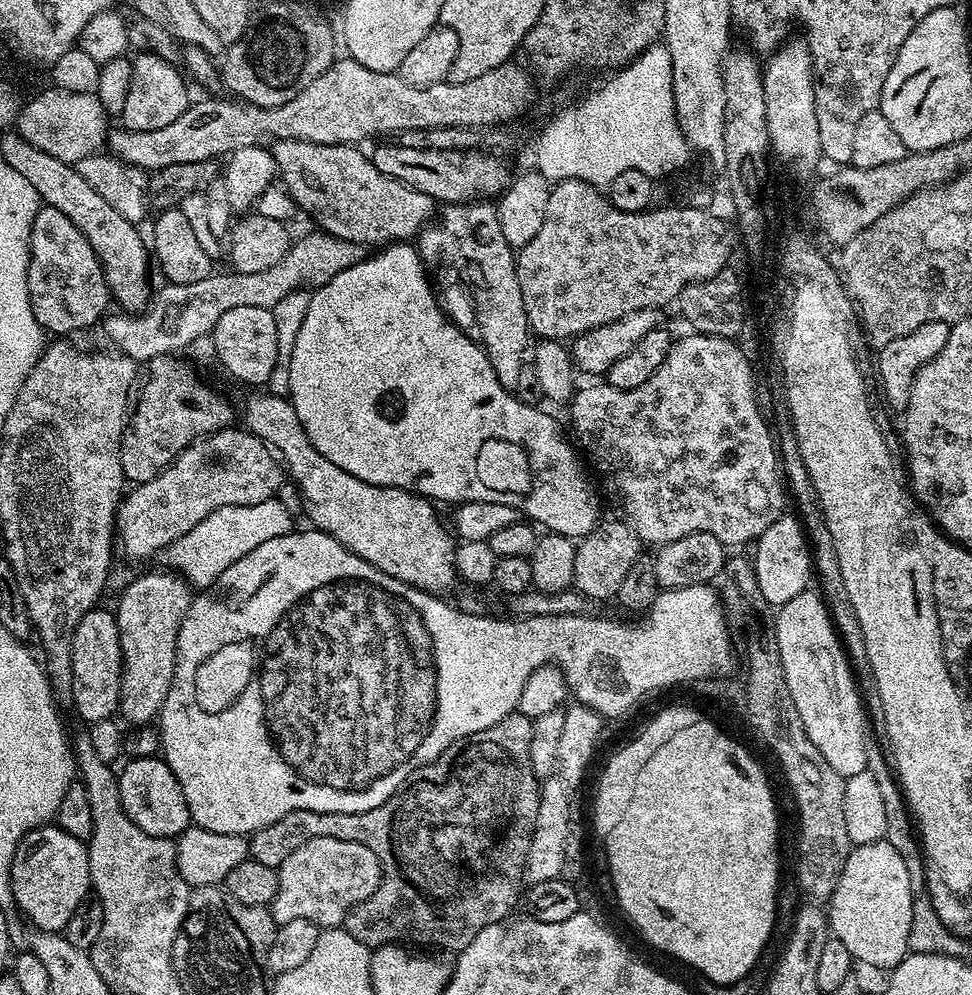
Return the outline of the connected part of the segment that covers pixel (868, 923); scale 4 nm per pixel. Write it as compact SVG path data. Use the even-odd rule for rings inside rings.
M883 839L878 842L870 842L869 844L857 844L852 851L848 853L846 858L846 866L842 870L842 874L838 878L838 886L832 892L830 899L826 904L826 915L828 917L828 926L831 935L835 939L842 942L842 946L846 946L846 950L850 950L853 961L869 964L872 968L885 968L891 970L897 964L901 964L908 955L908 939L910 938L910 922L912 921L912 902L914 893L910 890L910 874L906 874L906 862L902 862L902 854L898 854L898 850L894 850L894 846L890 846L888 841Z

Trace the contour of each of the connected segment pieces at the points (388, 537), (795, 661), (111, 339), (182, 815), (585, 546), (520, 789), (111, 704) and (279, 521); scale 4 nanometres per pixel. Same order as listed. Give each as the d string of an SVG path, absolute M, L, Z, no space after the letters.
M256 390L244 404L243 427L253 432L259 440L278 453L291 483L300 489L303 515L312 519L311 527L337 540L346 550L358 554L366 562L370 562L378 570L390 574L390 578L398 578L402 582L421 588L423 592L448 594L458 584L456 574L457 541L453 533L436 517L437 505L433 501L408 492L405 488L387 488L374 486L370 482L362 482L354 478L354 474L346 474L342 466L334 466L330 458L322 458L318 450L310 442L306 430L302 430L302 422L298 422L298 414L294 410L291 399L273 396L267 390Z
M805 590L790 602L777 607L774 612L776 637L778 638L778 654L782 654L782 670L786 670L786 686L790 686L790 698L794 698L794 706L798 706L798 718L802 718L802 726L806 726L806 734L814 746L818 746L818 754L838 770L845 778L854 774L862 774L868 770L866 762L866 746L869 737L864 737L866 728L866 704L858 687L851 663L841 645L832 614L819 591Z
M323 230L315 231L306 233L301 240L293 239L288 245L288 252L277 264L268 267L266 270L258 270L255 274L242 274L235 270L227 270L228 272L216 270L213 271L212 275L202 278L202 282L190 282L189 284L161 283L161 288L157 287L153 291L152 299L148 301L148 306L143 312L119 314L120 316L105 315L95 329L95 332L97 331L96 336L104 343L101 345L107 346L109 349L119 352L120 355L128 356L131 360L137 362L158 358L159 356L180 354L183 353L182 350L187 344L192 344L195 340L202 339L203 336L205 339L218 322L218 318L222 314L226 314L226 310L234 310L238 306L262 306L272 309L275 304L282 302L282 298L286 294L303 289L305 286L315 290L321 284L330 282L330 278L342 274L342 270L346 270L366 258L365 245L331 236L329 232Z
M159 755L138 756L127 761L129 764L119 769L120 797L122 810L146 834L179 838L192 824L192 815L186 806L184 787L170 770L168 763Z
M619 518L601 519L590 534L579 537L574 554L574 578L572 583L575 591L581 596L592 600L611 601L618 594L618 586L626 578L630 566L642 555L642 542L634 530Z
M514 711L506 718L502 718L502 722L498 722L481 732L470 734L464 737L463 740L451 744L431 764L423 764L421 768L417 768L408 777L408 781L404 783L403 788L399 788L389 800L382 802L382 806L374 806L374 810L366 810L358 814L334 814L333 812L315 812L314 810L294 810L290 814L278 818L278 822L270 822L270 826L260 828L256 832L251 833L247 837L248 853L251 859L262 862L262 866L279 869L280 864L286 862L286 858L290 858L290 854L294 854L294 850L298 850L298 846L302 846L305 840L309 840L310 838L342 838L343 840L353 840L362 846L370 846L370 850L374 850L374 854L380 863L380 874L382 877L380 889L370 898L358 902L358 906L351 908L346 914L342 927L350 934L354 934L354 938L358 938L358 942L367 944L369 949L372 950L382 947L383 944L411 942L416 946L424 946L420 944L433 944L436 947L433 949L444 950L440 948L449 948L452 954L459 954L466 946L470 946L470 942L474 942L474 938L481 930L486 930L486 926L494 926L494 922L509 919L517 911L517 909L515 910L516 903L519 900L521 903L522 893L526 888L524 867L526 866L526 858L530 854L530 838L534 838L534 826L538 822L538 802L540 801L541 789L541 785L538 783L538 778L534 774L532 763L530 762L531 737L532 720L522 715L521 712Z
M104 606L91 608L82 618L82 622L78 622L72 643L72 699L70 704L71 707L76 707L81 718L85 720L85 725L91 726L103 720L111 720L117 715L120 706L120 691L124 685L123 673L122 642L118 638L116 613L109 609L107 612Z
M279 498L266 502L254 502L254 506L222 506L214 510L198 526L194 526L185 536L178 538L164 549L163 559L168 559L167 567L175 570L188 581L193 589L203 590L213 582L238 558L246 558L250 550L293 531L293 513L282 506Z

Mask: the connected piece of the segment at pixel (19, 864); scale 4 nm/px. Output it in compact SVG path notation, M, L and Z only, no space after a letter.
M49 822L39 828L31 828L22 838L12 863L12 893L16 899L16 907L27 918L35 929L42 932L63 933L66 922L70 922L70 914L78 910L83 900L89 899L92 879L90 878L90 862L85 841L66 834L66 830Z

